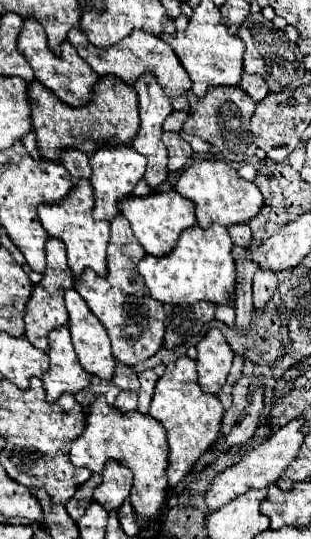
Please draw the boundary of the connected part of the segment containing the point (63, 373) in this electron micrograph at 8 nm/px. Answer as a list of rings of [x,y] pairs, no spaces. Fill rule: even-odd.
[[[57,327],[49,333],[47,355],[51,363],[49,369],[43,373],[41,381],[47,391],[49,403],[57,401],[61,393],[77,393],[89,385],[91,375],[85,373],[85,369],[77,361],[67,327]]]

